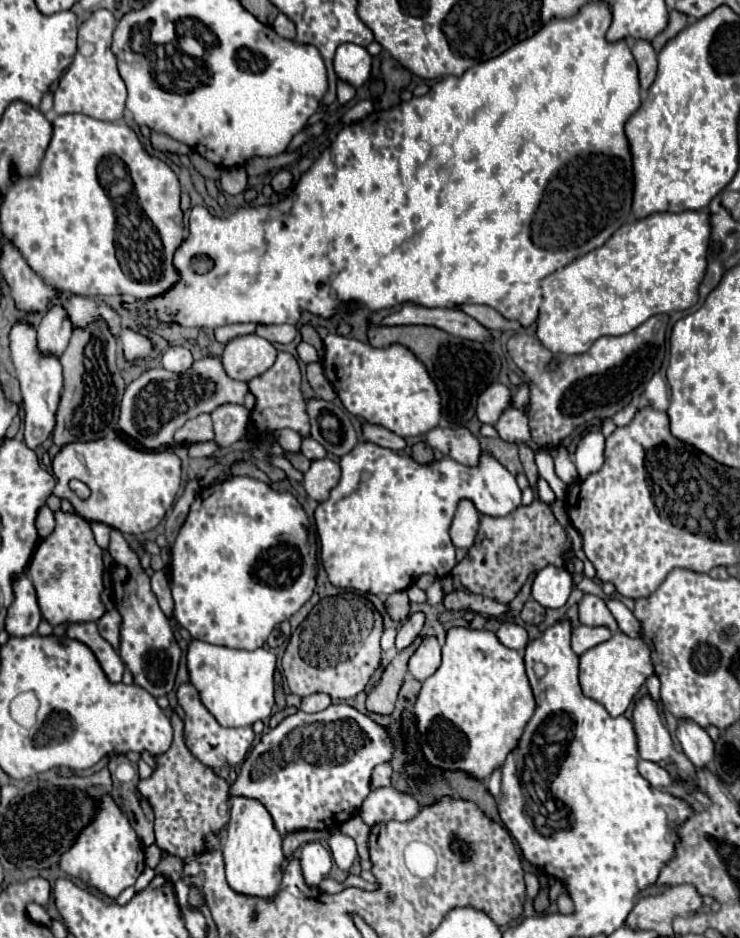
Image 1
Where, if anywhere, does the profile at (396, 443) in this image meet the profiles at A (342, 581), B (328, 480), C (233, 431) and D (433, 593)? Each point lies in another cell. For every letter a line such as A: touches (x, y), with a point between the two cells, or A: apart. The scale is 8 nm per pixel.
A: touches (382, 446)
B: apart
C: apart
D: apart

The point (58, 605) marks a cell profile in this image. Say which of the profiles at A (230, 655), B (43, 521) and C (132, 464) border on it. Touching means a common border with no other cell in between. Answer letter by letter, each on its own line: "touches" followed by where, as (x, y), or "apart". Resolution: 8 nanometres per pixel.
A: apart
B: touches (53, 529)
C: touches (82, 516)

